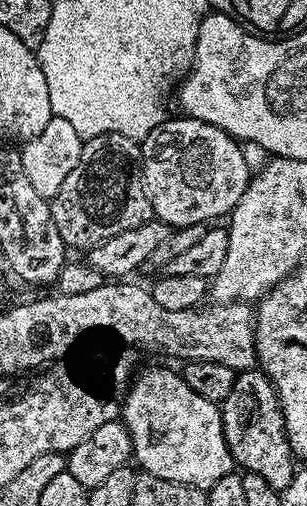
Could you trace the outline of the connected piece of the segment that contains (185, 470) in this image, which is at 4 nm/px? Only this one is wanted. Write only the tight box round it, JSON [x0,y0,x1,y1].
[120,368,235,490]

